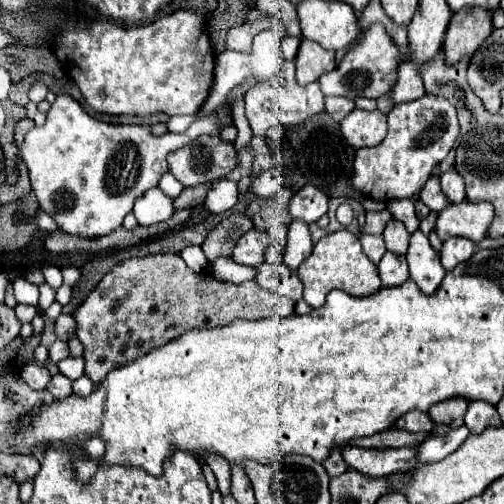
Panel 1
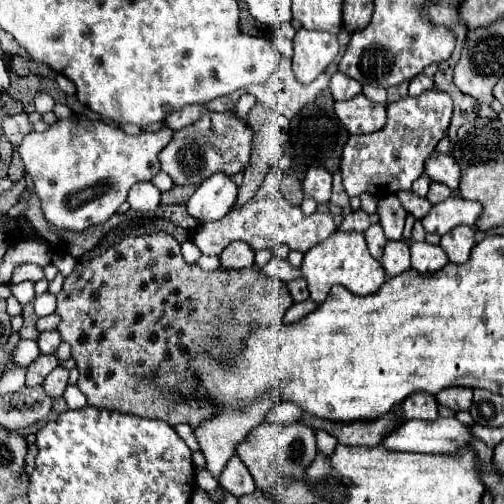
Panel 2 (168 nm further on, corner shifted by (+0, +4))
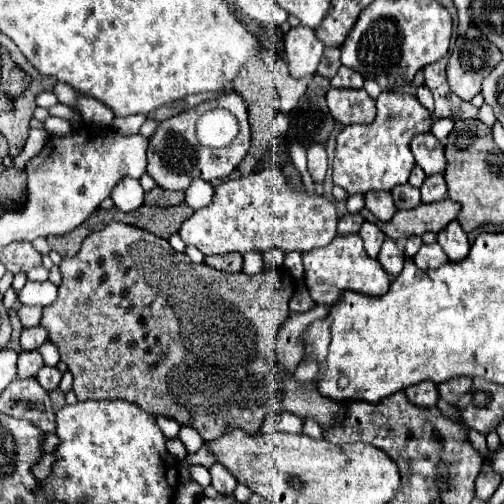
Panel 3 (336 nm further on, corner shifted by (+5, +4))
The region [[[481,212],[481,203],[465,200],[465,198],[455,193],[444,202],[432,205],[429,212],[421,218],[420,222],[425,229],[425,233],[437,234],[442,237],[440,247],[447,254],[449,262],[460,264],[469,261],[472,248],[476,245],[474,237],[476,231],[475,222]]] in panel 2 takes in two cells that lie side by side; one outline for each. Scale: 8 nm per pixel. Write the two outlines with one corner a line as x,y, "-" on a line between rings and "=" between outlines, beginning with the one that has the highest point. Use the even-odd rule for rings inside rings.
455,193
444,202
432,205
420,222
425,233
442,237
446,232
461,224
475,228
475,222
481,212
481,203
465,200
=
461,224
446,232
440,240
440,247
448,256
449,262
460,264
469,261
472,248
476,245
476,228

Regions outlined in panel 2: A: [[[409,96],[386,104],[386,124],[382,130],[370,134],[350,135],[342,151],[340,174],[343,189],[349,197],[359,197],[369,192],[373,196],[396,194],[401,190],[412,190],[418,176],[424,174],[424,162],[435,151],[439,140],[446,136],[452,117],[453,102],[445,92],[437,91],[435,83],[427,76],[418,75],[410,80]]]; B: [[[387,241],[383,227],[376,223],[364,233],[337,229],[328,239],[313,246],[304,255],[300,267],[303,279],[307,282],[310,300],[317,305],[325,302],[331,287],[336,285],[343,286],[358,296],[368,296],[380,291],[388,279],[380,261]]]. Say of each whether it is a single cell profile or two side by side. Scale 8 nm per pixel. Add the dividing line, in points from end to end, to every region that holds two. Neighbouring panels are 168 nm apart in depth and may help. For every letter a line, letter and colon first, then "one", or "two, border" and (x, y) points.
A: two, border (436, 89), (428, 89), (418, 95), (409, 95)
B: two, border (364, 233), (363, 237), (368, 251), (379, 260)

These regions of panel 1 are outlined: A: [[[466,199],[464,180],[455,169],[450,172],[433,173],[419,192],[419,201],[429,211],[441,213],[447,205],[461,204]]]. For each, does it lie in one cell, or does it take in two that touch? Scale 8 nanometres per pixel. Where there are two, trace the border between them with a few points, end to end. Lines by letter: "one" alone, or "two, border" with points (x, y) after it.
A: two, border (439, 174), (440, 188), (450, 202)

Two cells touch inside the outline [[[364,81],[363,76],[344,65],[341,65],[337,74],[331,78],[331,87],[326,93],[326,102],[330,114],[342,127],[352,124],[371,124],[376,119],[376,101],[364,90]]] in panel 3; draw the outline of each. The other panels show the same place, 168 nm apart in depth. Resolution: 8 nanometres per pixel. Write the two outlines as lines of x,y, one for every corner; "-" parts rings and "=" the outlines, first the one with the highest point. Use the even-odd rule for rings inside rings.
341,65
337,74
331,78
330,85
334,88
360,89
363,88
364,81
358,72
=
334,88
326,93
330,114
342,127
371,124
376,119
376,101
363,88

